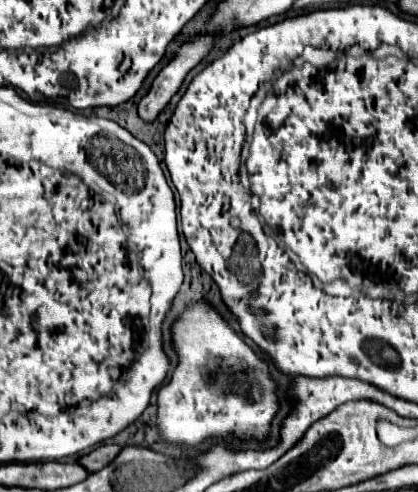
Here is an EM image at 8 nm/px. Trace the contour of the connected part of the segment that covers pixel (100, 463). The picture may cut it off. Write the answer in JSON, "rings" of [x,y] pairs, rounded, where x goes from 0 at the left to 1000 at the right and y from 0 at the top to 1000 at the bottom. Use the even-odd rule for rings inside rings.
{"rings":[[[242,902],[232,911],[222,911],[213,923],[203,923],[189,943],[199,943],[213,959],[232,959],[242,951],[251,951],[251,943],[266,943],[270,931],[280,927],[280,919],[289,919],[294,907],[285,902]]]}

